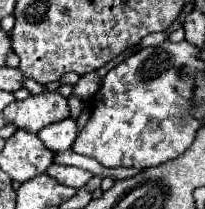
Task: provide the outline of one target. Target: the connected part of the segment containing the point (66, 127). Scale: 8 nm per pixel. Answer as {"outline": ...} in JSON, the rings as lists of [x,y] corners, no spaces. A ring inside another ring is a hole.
{"outline":[[[66,118],[62,122],[54,122],[46,128],[42,128],[38,132],[40,140],[46,144],[46,148],[50,148],[52,152],[60,152],[60,150],[68,150],[74,142],[78,134],[78,126],[74,118]]]}

